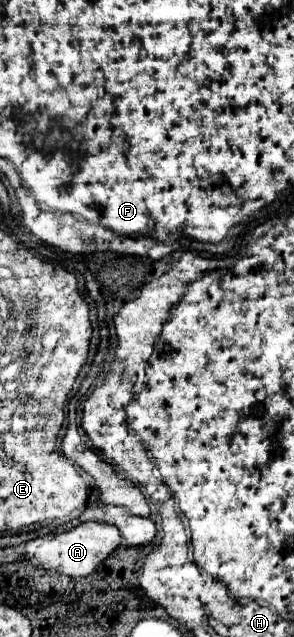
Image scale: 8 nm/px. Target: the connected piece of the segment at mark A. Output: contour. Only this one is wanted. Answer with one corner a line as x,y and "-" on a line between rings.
82,523
70,531
58,533
58,535
44,535
38,537
36,541
30,541
24,545
24,555
28,559
28,553
32,555
30,559
44,569
68,575
68,577
86,577
94,573
114,549
122,545
122,537
114,525
108,523

